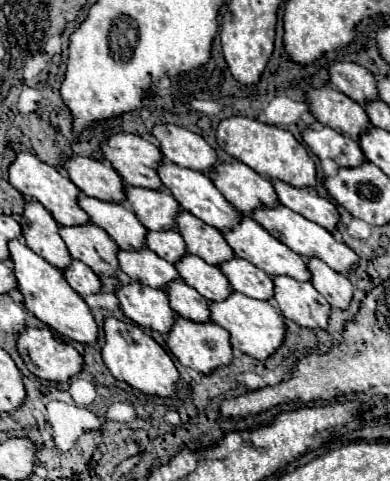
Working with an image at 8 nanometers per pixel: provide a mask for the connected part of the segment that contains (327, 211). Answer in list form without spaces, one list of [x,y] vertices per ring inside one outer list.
[[[272,181],[272,183],[284,207],[300,213],[302,217],[322,225],[328,231],[334,231],[334,227],[340,221],[340,213],[334,203],[330,203],[328,199],[320,197],[316,191],[310,189],[298,189],[282,181]]]

